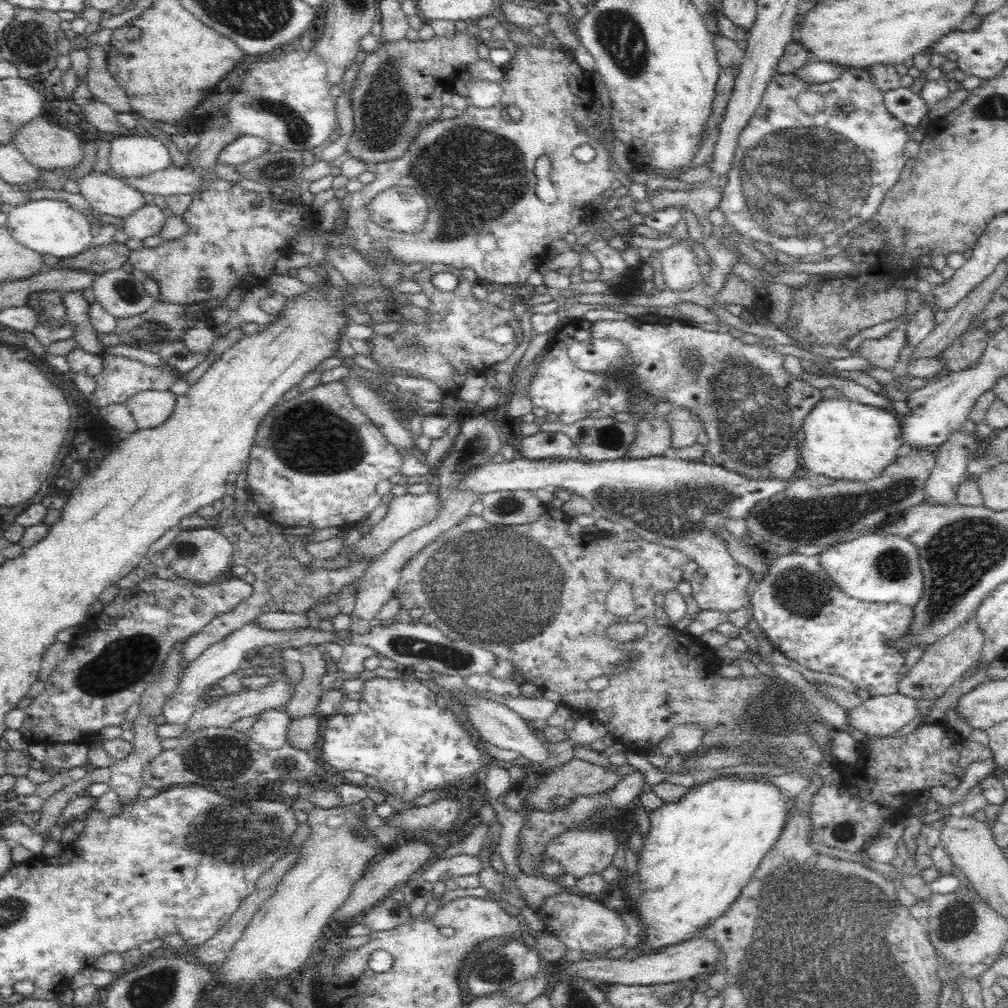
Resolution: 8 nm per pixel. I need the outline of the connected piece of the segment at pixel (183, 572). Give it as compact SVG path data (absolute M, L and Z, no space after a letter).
M215 526L181 530L176 539L164 550L162 563L174 569L176 575L206 585L218 576L229 573L233 559L233 545Z

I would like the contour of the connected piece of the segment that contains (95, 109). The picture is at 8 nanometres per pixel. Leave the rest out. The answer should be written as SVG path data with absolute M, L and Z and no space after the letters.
M92 100L82 106L83 116L96 126L102 136L130 136L132 129L120 126L116 121L116 112L105 103Z

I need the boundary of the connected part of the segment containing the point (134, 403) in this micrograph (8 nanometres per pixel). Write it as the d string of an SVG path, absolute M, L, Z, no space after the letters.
M143 390L130 396L124 404L136 421L136 428L144 429L156 428L168 420L176 401L172 391Z

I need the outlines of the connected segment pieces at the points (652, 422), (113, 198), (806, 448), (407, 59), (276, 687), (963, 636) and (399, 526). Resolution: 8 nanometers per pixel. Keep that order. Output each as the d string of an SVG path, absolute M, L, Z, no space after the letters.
M664 417L643 418L636 422L636 436L620 458L637 459L660 456L671 446L672 431Z
M90 172L78 179L79 193L98 214L123 218L144 206L143 194L129 187L121 178Z
M843 394L818 400L801 429L805 433L805 440L799 445L804 471L838 480L870 480L902 449L896 417L886 408L862 404Z
M458 30L453 38L434 36L431 40L403 40L382 43L372 53L368 53L361 63L356 79L353 80L350 102L353 111L353 132L347 143L347 151L352 157L362 160L365 164L379 163L398 159L408 150L421 128L441 117L445 107L441 101L444 92L453 93L453 85L460 75L460 65L466 67L480 60L479 45L482 41L469 36L464 30Z
M288 678L270 682L259 689L238 689L236 694L226 695L219 701L194 711L192 718L185 724L186 732L192 734L208 726L231 728L233 722L244 716L254 716L271 708L282 707L282 704L287 704L291 699L293 691Z
M970 618L967 623L952 631L947 636L936 640L924 649L922 657L912 668L898 680L898 691L904 696L911 696L916 700L935 700L942 696L952 684L964 675L973 672L981 661L984 636L975 618Z
M436 487L421 495L408 492L404 495L394 497L389 503L388 512L383 520L379 524L376 524L374 528L372 527L371 532L358 542L358 551L360 551L358 552L358 558L364 557L364 559L370 559L371 557L383 555L400 538L407 536L418 528L422 528L426 524L430 524L432 520L436 520L440 516L440 510L442 510L442 499L442 494L436 490Z

